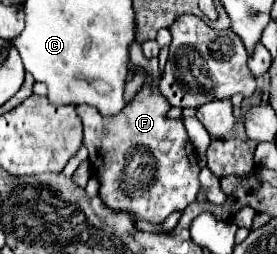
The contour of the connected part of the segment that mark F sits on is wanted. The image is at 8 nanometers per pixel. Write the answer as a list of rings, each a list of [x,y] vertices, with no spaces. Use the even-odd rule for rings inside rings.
[[[133,43],[129,48],[130,59],[133,64],[143,65],[145,71],[149,71],[153,83],[151,85],[143,85],[135,97],[129,101],[129,105],[121,111],[121,115],[117,117],[101,117],[99,111],[91,105],[79,105],[77,113],[83,121],[85,127],[85,137],[83,137],[83,145],[89,151],[89,137],[101,137],[99,145],[97,145],[97,157],[99,157],[99,167],[97,167],[97,179],[101,183],[99,187],[99,197],[103,199],[103,203],[115,211],[131,211],[137,219],[143,221],[151,221],[151,223],[163,223],[173,211],[183,211],[189,203],[195,201],[197,189],[199,185],[199,163],[197,163],[197,151],[193,147],[193,143],[189,141],[187,129],[183,125],[181,119],[169,119],[167,113],[171,109],[171,105],[167,103],[167,97],[161,95],[159,89],[159,61],[157,59],[147,59],[144,57],[141,44]],[[133,155],[139,155],[139,165],[137,169],[127,173],[129,161]]]

